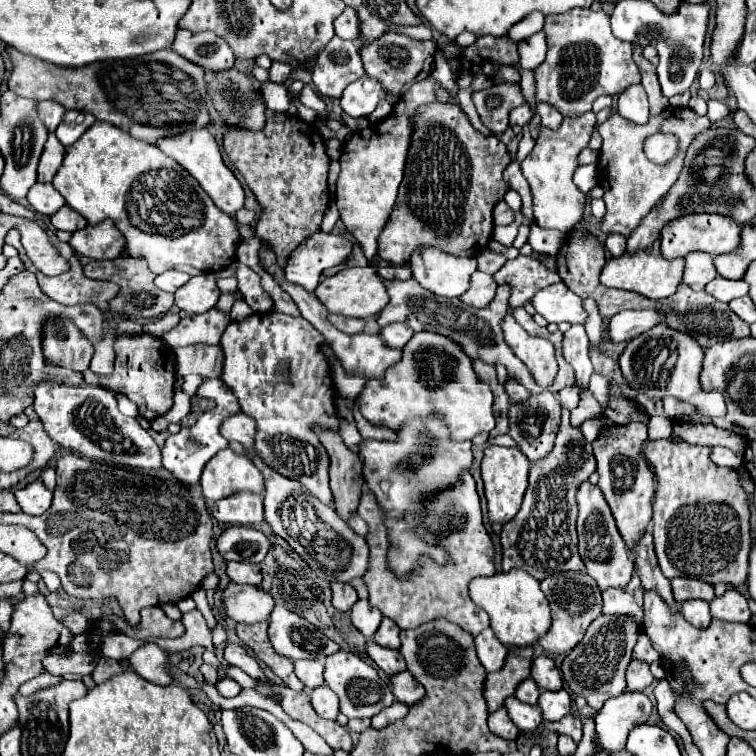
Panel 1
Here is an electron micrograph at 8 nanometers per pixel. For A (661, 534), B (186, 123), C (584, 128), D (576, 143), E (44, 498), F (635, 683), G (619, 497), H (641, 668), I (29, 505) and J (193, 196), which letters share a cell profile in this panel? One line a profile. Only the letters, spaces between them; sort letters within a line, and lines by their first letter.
A
B
C D
E I
F H
G
J

